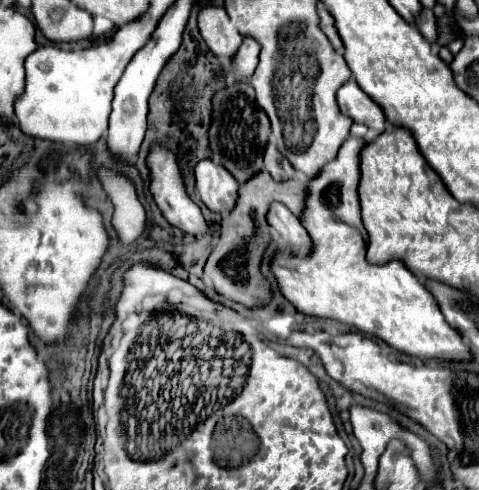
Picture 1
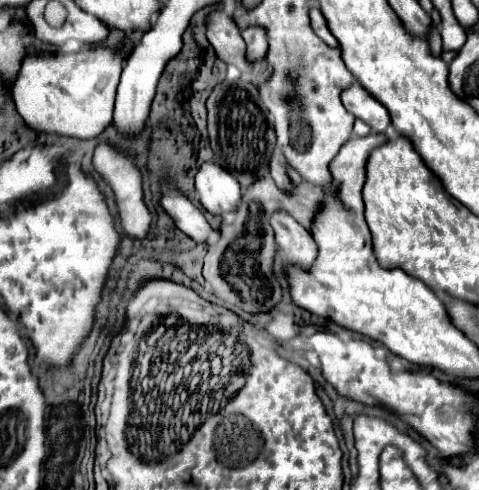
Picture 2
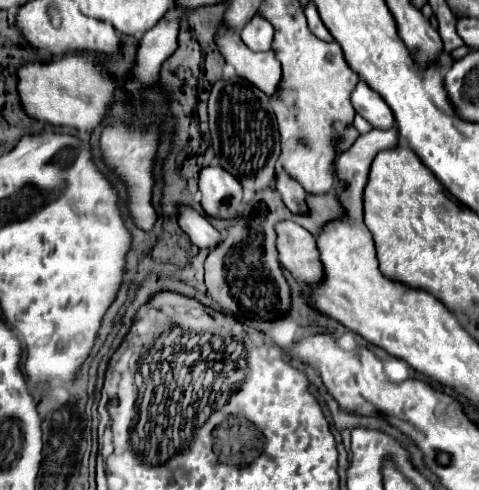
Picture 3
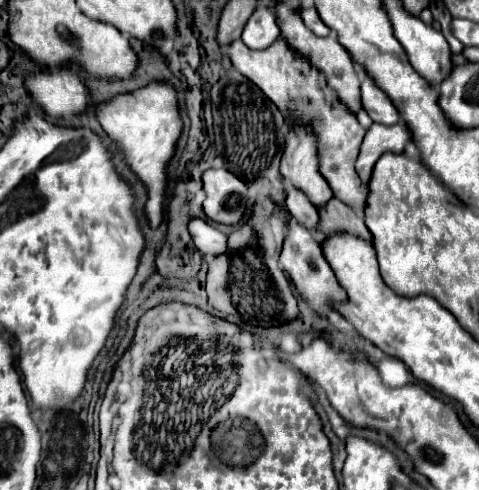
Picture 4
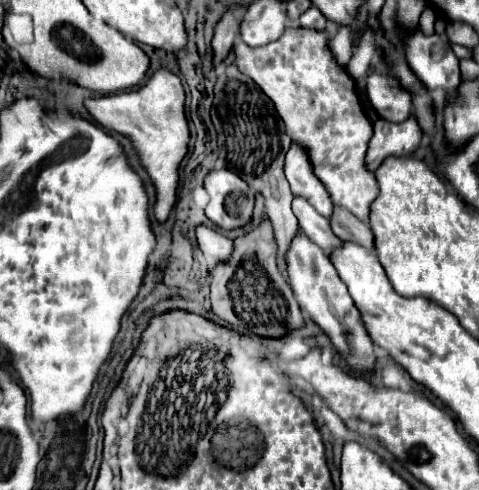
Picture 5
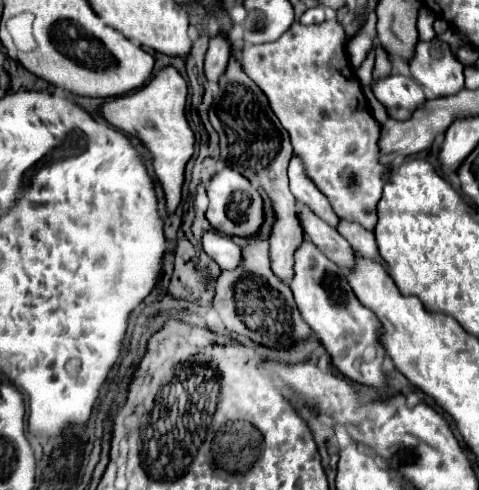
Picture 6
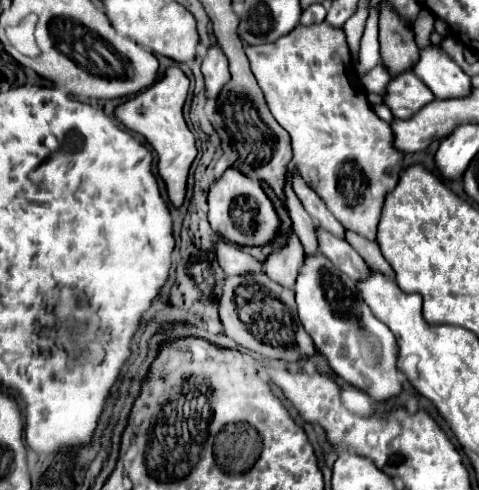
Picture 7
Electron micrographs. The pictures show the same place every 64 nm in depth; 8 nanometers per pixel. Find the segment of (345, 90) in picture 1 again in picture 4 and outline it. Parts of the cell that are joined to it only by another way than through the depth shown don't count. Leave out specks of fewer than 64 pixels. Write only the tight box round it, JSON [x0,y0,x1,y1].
[360,76,400,124]

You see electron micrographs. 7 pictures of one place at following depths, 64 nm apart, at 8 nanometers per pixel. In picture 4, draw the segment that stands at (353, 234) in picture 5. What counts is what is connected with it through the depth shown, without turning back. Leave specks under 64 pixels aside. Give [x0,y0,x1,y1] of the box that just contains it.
[320,198,372,240]

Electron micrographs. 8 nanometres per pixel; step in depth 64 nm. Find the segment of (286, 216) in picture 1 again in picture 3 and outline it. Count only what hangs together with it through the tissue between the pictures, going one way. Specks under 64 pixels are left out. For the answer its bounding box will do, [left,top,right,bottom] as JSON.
[276,222,324,290]

